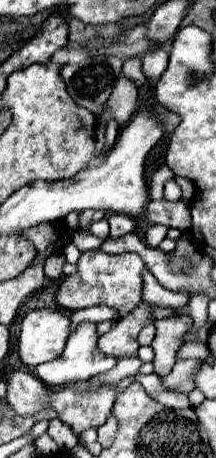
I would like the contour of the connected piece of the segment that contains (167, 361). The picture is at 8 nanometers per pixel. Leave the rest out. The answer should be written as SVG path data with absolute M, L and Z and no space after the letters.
M177 313L167 319L155 321L155 325L157 325L157 333L151 343L151 347L155 351L153 365L155 365L155 373L165 377L171 373L173 365L179 359L177 353L179 353L181 345L185 343L183 335L193 329L193 319L187 313L183 313L183 315Z

